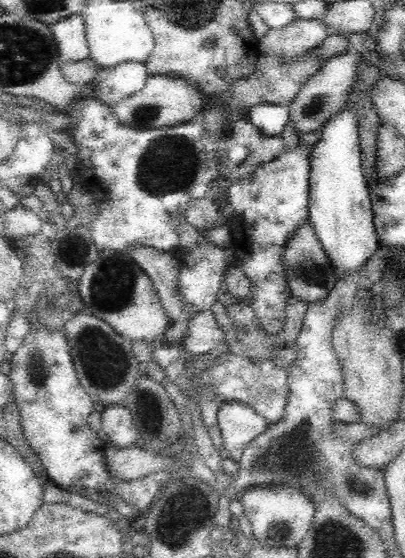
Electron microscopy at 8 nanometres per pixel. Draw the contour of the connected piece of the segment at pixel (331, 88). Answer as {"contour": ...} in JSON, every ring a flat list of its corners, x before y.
{"contour":[[342,53,330,58,314,76,299,90,294,100,289,104,289,119,287,124,292,126,301,137,307,132,321,130,325,124,345,109,347,98,356,83,356,68,361,56,358,53]]}

